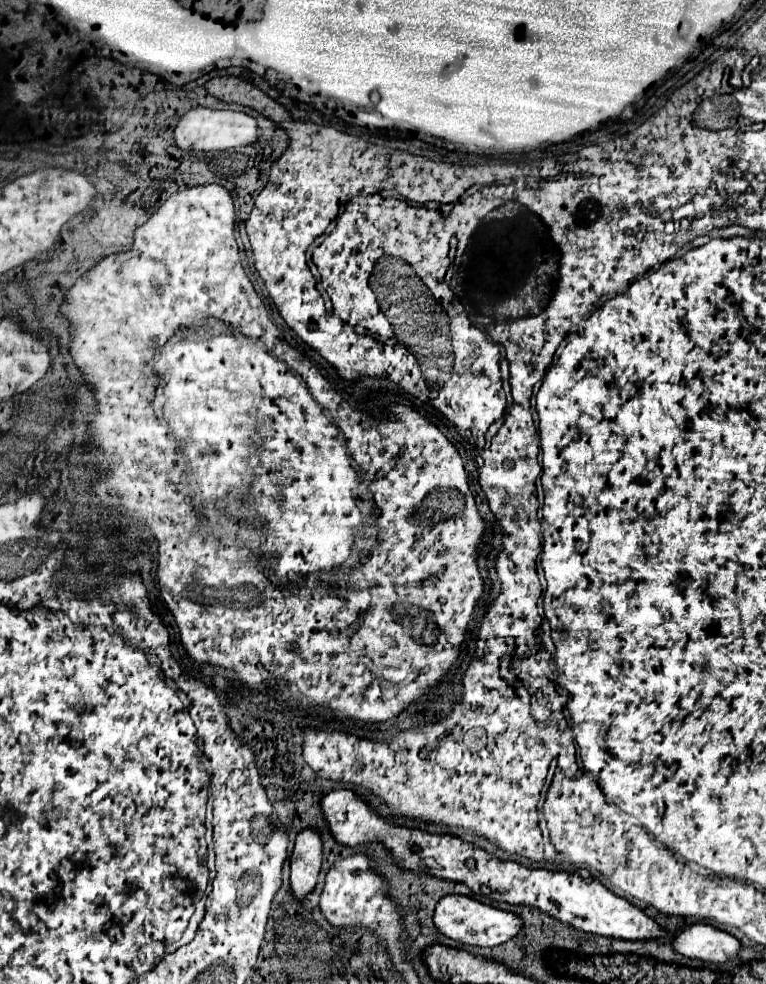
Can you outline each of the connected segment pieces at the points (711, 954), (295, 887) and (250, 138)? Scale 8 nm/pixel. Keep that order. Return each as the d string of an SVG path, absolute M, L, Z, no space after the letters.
M709 924L685 926L675 938L673 946L687 958L699 958L711 964L725 964L741 954L741 942L725 930Z
M303 830L297 840L291 854L291 876L289 876L289 894L295 900L305 900L307 894L313 892L321 868L321 856L323 846L321 838L313 830Z
M193 108L183 114L175 126L175 144L189 152L211 152L211 150L229 150L251 146L259 140L261 128L257 120L245 112L237 110L211 110L211 108Z

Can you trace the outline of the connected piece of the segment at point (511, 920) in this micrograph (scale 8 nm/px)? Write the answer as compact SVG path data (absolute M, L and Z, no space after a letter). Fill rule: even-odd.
M449 894L449 896L441 898L441 902L435 908L433 922L441 934L445 934L447 938L451 938L459 944L469 944L469 946L499 946L499 944L511 940L523 924L511 912L501 912L493 906L481 904L481 902L477 902L469 896L461 896L461 894Z

